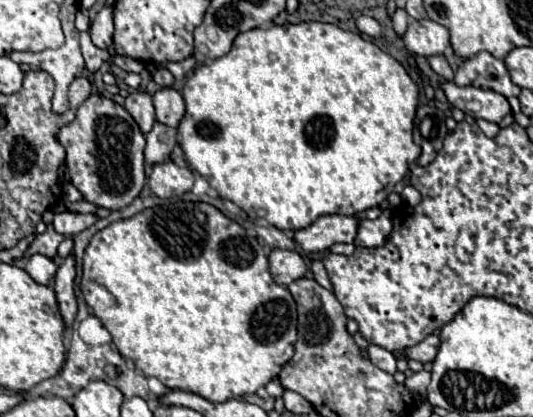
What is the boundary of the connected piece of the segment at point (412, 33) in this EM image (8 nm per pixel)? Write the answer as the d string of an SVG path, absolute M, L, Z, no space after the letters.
M409 18L409 28L403 38L409 52L417 56L443 54L449 46L449 30L433 20L413 20Z

